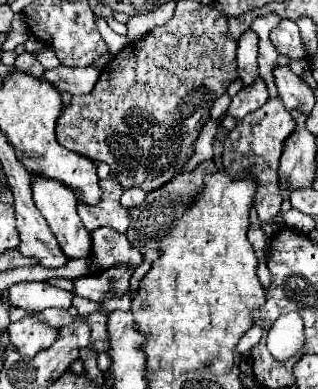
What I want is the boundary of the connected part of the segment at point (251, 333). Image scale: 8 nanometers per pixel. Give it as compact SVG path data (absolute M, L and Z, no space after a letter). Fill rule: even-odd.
M253 321L253 327L241 337L241 341L239 341L239 353L241 355L245 355L245 353L249 353L251 349L253 349L253 345L261 339L261 335L263 335L263 325L261 325L261 321Z

